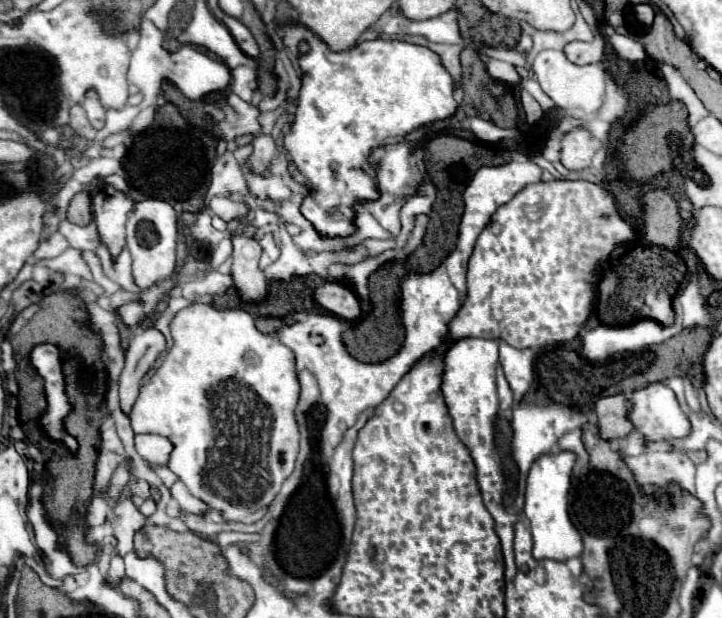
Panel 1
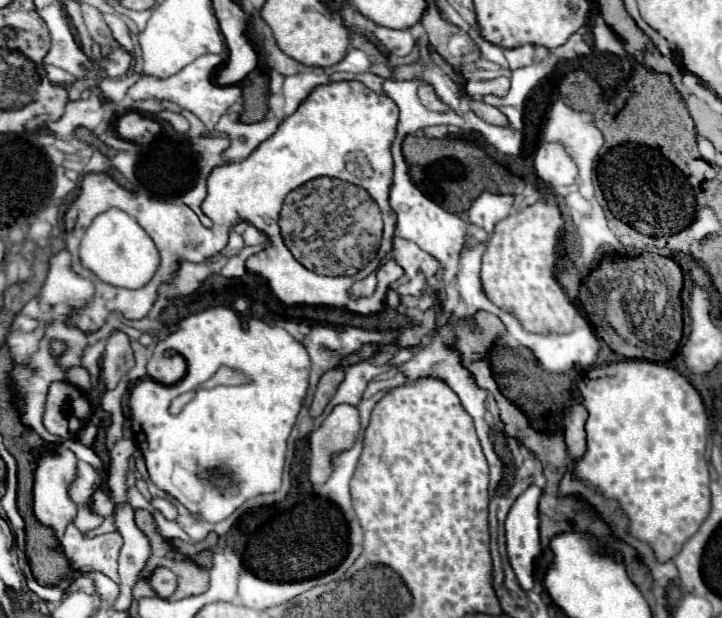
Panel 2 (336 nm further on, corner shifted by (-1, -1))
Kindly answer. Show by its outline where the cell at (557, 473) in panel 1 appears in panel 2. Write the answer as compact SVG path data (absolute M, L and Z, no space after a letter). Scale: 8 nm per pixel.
M531 484L511 506L509 514L507 514L507 522L505 522L505 532L507 532L507 554L509 554L509 562L517 574L517 580L521 584L523 590L531 590L537 582L535 578L535 564L537 558L541 556L541 538L539 538L539 518L537 518L537 506L539 506L539 498L543 494L543 488Z

